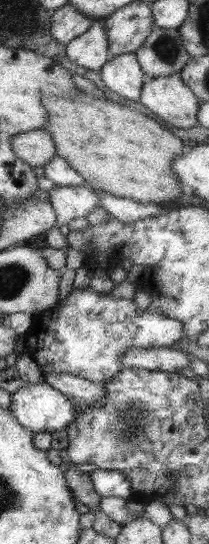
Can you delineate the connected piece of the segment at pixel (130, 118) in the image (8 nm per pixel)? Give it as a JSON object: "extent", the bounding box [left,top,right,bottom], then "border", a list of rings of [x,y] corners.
{"extent":[40,93,187,204],"border":[[[79,93],[79,96],[60,97],[44,96],[40,98],[47,118],[42,129],[48,132],[55,155],[67,161],[67,164],[81,176],[85,185],[94,190],[107,192],[116,197],[126,198],[143,203],[159,204],[167,203],[169,200],[177,201],[181,194],[178,186],[179,180],[171,171],[171,161],[175,156],[185,154],[187,146],[181,144],[179,138],[163,129],[151,118],[137,113],[129,108],[123,108],[115,102],[107,102],[99,98],[87,96],[87,93]]]}

